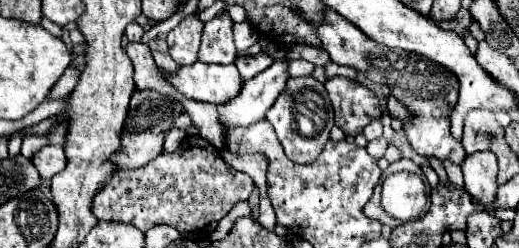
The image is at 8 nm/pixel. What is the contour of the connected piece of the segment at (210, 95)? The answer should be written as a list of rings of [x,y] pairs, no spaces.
[[[196,61],[194,65],[178,67],[174,73],[166,73],[164,69],[160,69],[160,73],[184,97],[214,105],[222,103],[222,99],[230,99],[230,95],[236,95],[238,87],[242,87],[242,79],[234,65],[218,67]]]

